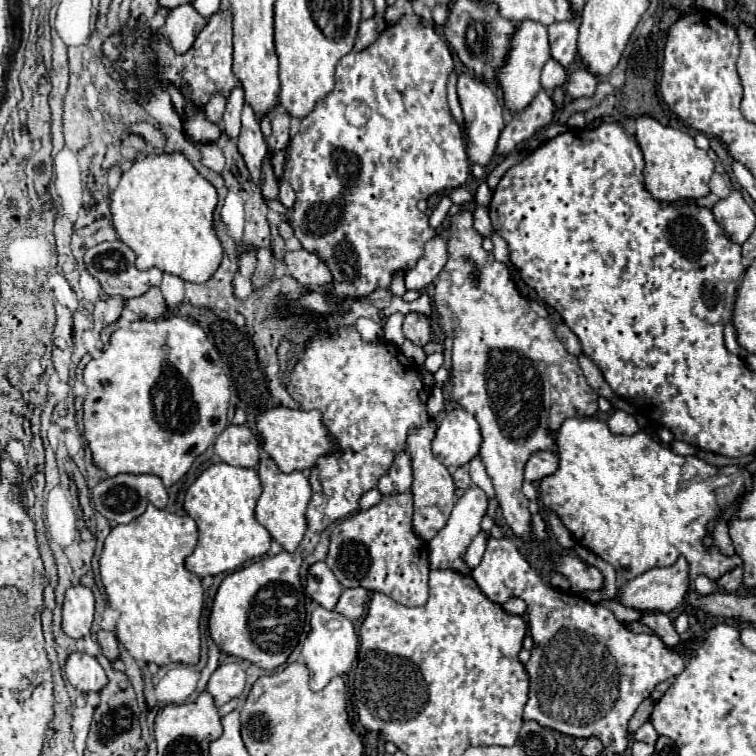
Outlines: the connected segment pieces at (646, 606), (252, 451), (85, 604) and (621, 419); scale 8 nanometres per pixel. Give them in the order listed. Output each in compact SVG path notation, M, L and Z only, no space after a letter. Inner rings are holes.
M678 558L668 568L652 568L618 588L618 600L634 610L672 612L690 590L690 566Z
M230 424L214 444L214 452L232 466L254 468L260 460L258 438L246 426Z
M76 584L66 590L62 606L62 630L70 638L84 638L90 634L94 616L94 594L88 586Z
M616 410L614 416L608 418L608 428L614 432L614 434L636 434L640 428L638 428L638 422L634 416L630 416L628 412L624 410Z

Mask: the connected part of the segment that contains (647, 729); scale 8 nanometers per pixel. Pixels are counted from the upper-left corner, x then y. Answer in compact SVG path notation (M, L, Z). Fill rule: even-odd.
M646 722L644 726L640 726L640 728L634 732L634 738L636 738L636 740L642 740L642 742L656 742L658 732L654 730L654 726L652 726L650 722Z

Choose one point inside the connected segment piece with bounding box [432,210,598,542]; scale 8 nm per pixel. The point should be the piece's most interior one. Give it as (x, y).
(510, 372)

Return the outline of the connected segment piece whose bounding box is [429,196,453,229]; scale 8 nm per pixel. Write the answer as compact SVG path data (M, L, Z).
M444 196L438 206L432 211L429 216L429 224L434 229L438 228L448 214L448 210L452 205L452 201L448 196Z

